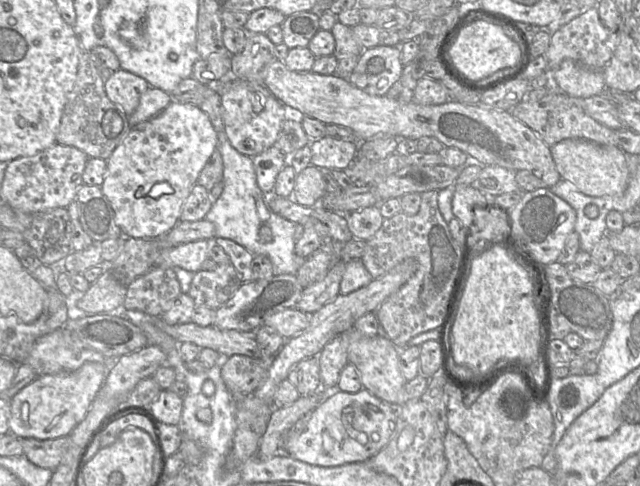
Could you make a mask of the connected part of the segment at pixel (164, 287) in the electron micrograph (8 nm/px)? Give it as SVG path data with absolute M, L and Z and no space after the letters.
M152 267L127 286L123 308L161 316L181 293L180 283L172 268Z

